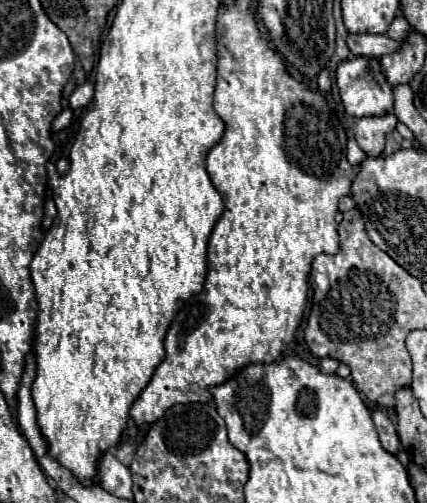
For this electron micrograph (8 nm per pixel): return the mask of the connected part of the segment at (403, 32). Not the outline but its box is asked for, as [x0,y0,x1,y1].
[387,16,409,40]

